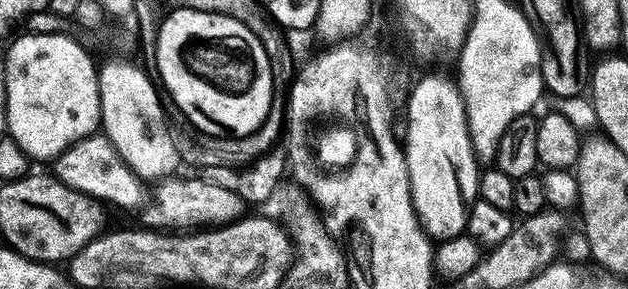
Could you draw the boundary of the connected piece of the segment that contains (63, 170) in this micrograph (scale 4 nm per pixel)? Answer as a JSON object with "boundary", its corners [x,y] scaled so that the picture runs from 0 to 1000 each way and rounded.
{"boundary":[[[164,460],[137,467],[110,498],[96,536],[83,554],[83,602],[96,633],[104,633],[126,668],[142,675],[162,706],[182,702],[186,716],[201,716],[212,730],[237,689],[237,661],[229,630],[193,550],[177,488]]]}

